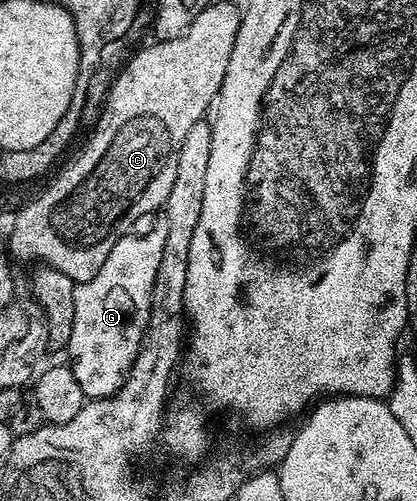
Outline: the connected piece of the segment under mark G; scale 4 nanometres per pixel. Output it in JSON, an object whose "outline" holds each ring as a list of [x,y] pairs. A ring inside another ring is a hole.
{"outline":[[[158,216],[154,220],[143,234],[125,234],[112,248],[112,252],[108,252],[108,260],[100,264],[100,272],[96,272],[92,280],[79,282],[74,287],[76,312],[72,320],[72,336],[68,347],[68,368],[76,376],[87,399],[110,398],[121,389],[130,377],[130,369],[142,347],[142,338],[150,323],[152,288],[156,284],[156,272],[160,268],[160,258],[164,256],[164,240],[168,236],[165,217]]]}

